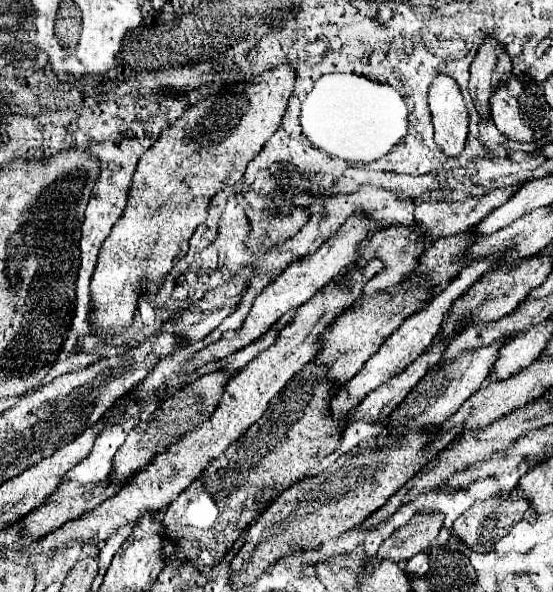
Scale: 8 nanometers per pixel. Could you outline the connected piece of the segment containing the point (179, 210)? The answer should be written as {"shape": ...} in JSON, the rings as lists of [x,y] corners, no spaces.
{"shape":[[[281,65],[281,67],[275,67],[273,71],[263,73],[263,75],[255,77],[255,79],[251,79],[251,81],[235,83],[235,85],[231,85],[231,87],[229,87],[229,89],[225,89],[225,91],[213,93],[213,95],[205,97],[203,101],[199,101],[197,105],[191,105],[191,107],[189,107],[189,111],[187,111],[187,113],[185,113],[185,115],[183,115],[177,123],[173,123],[169,129],[165,129],[165,131],[161,133],[161,137],[153,143],[153,147],[141,155],[141,159],[139,159],[139,163],[137,163],[137,169],[135,169],[135,175],[133,175],[131,189],[129,189],[127,207],[125,207],[123,215],[119,217],[119,221],[113,225],[113,229],[111,229],[109,237],[107,237],[107,239],[103,241],[103,245],[101,245],[99,259],[97,259],[97,267],[95,267],[95,273],[93,273],[93,277],[91,277],[91,285],[89,285],[89,289],[91,289],[91,313],[89,313],[89,327],[93,329],[93,335],[95,335],[99,341],[105,341],[105,339],[101,339],[99,335],[125,333],[125,331],[133,325],[133,319],[135,319],[135,313],[137,313],[137,305],[139,305],[139,297],[141,297],[141,295],[147,295],[147,293],[155,295],[155,293],[163,287],[163,283],[165,283],[167,275],[171,273],[171,269],[173,269],[173,267],[175,267],[175,265],[177,265],[177,263],[185,257],[185,253],[187,253],[187,249],[189,249],[189,239],[191,239],[191,235],[193,235],[195,227],[207,219],[207,209],[209,209],[209,203],[211,203],[213,195],[215,195],[215,193],[219,193],[221,189],[227,189],[227,187],[235,185],[235,183],[243,177],[247,163],[249,163],[249,161],[251,161],[251,159],[253,159],[253,157],[255,157],[255,155],[263,149],[263,143],[267,143],[267,139],[269,139],[269,137],[271,137],[271,135],[279,129],[281,119],[283,119],[283,113],[285,113],[285,109],[287,109],[289,95],[291,95],[291,91],[293,91],[293,81],[295,81],[295,71],[293,71],[289,65]]]}

